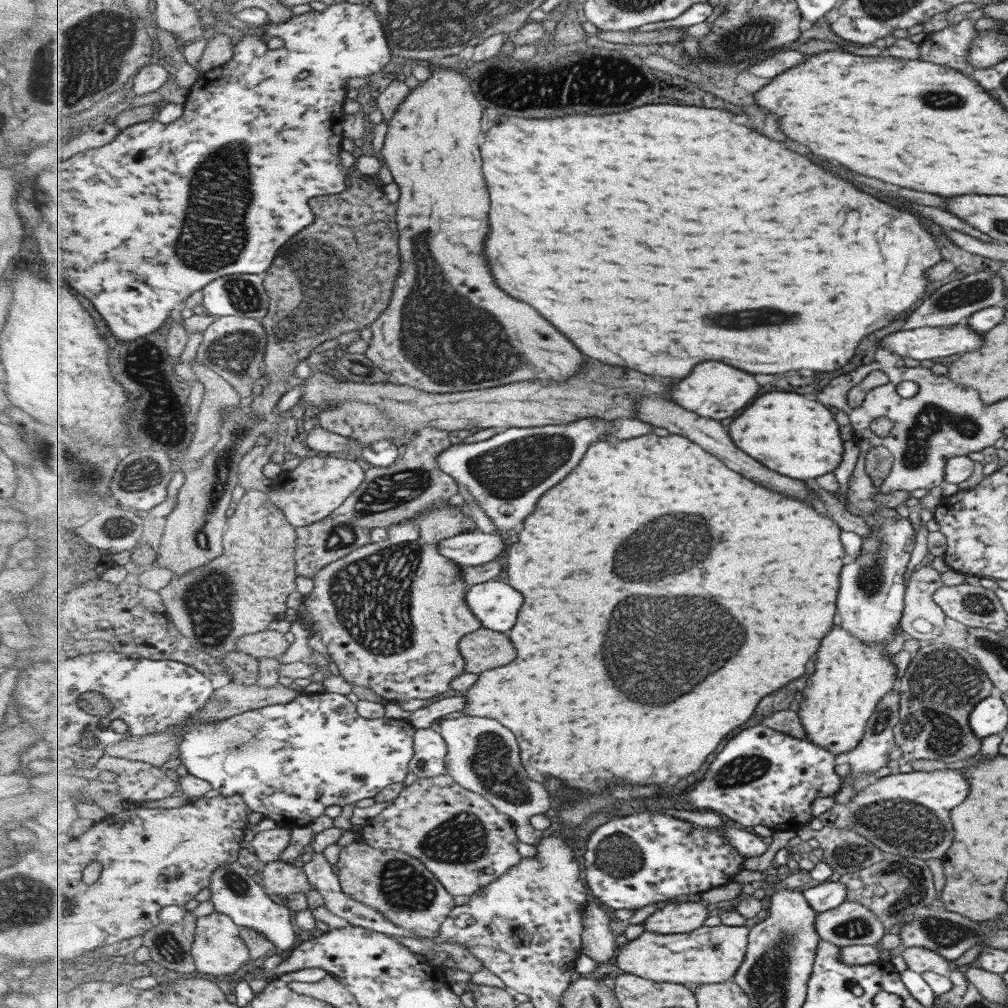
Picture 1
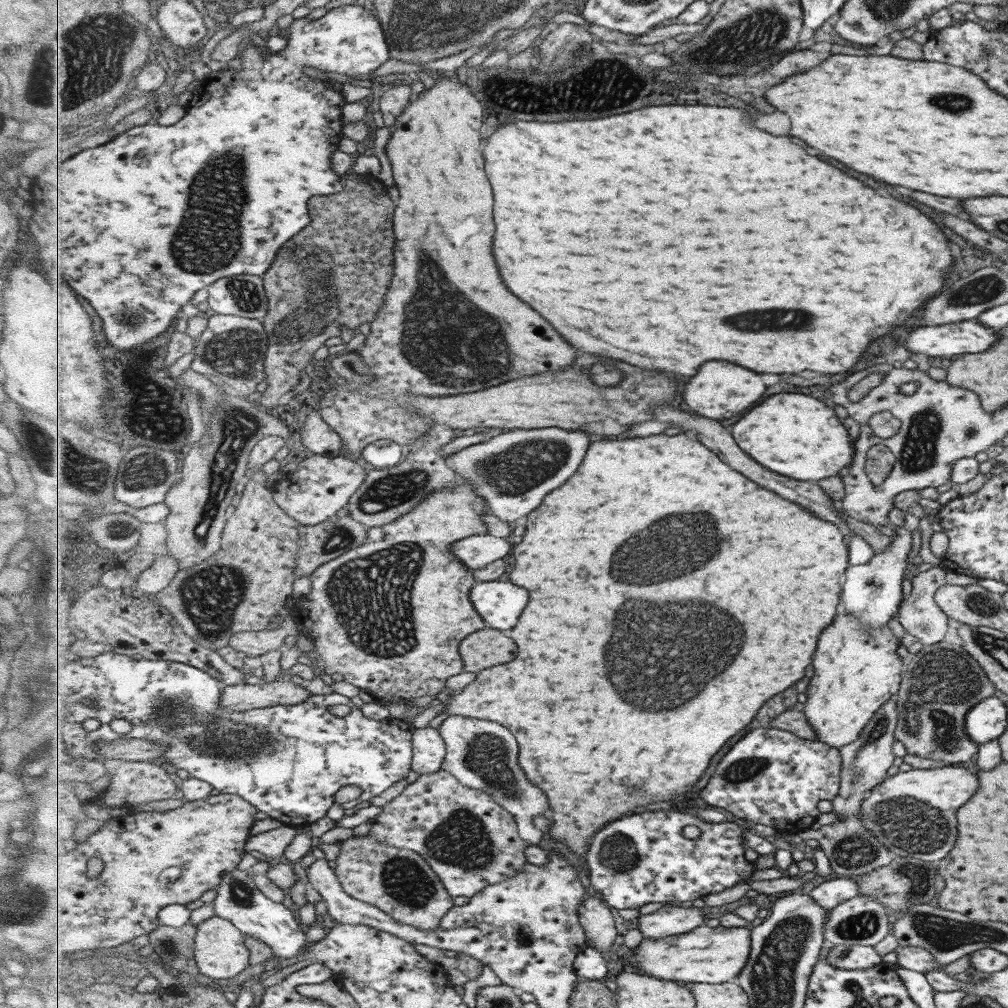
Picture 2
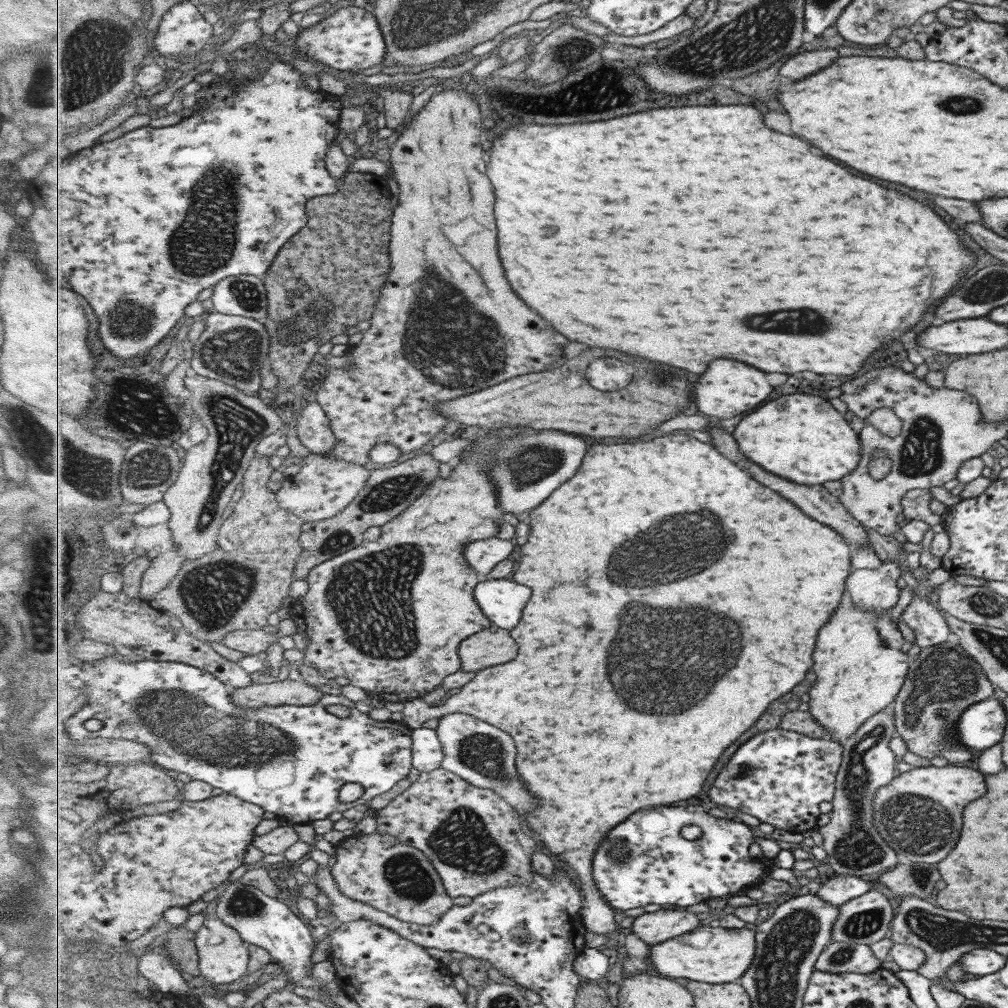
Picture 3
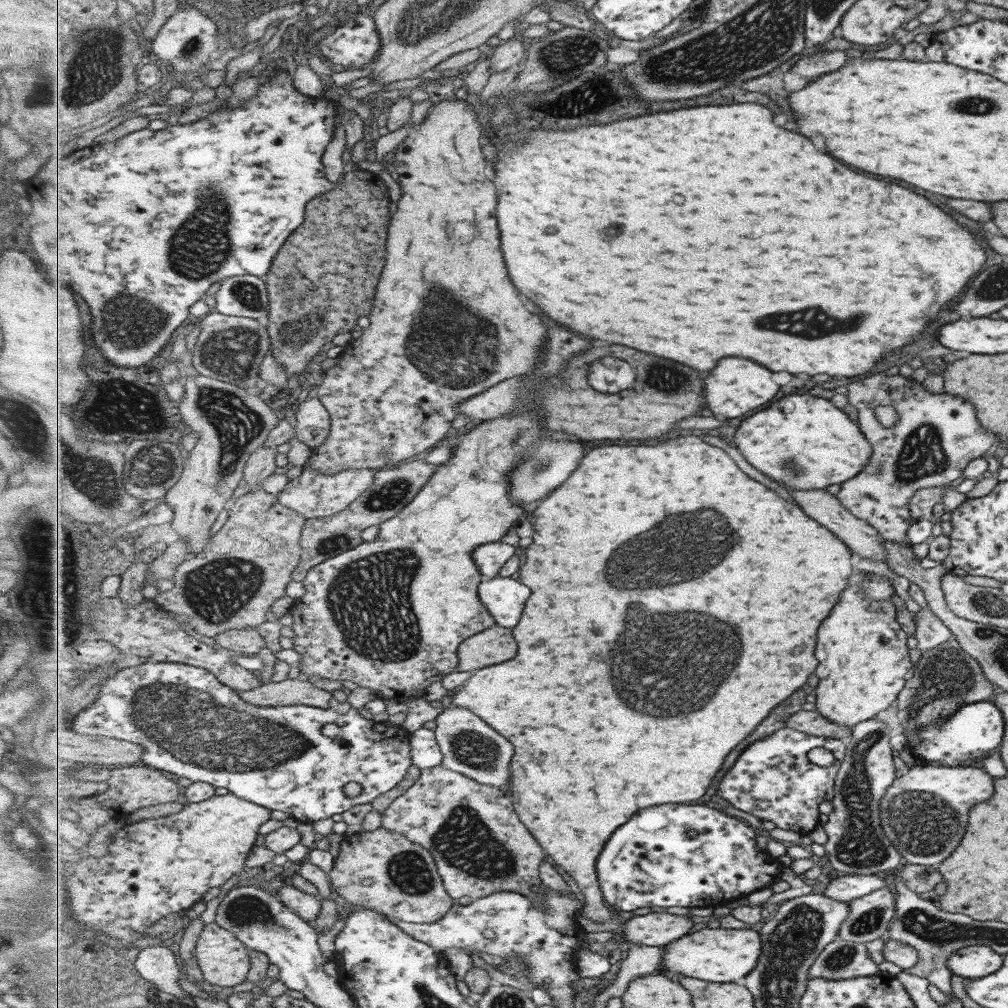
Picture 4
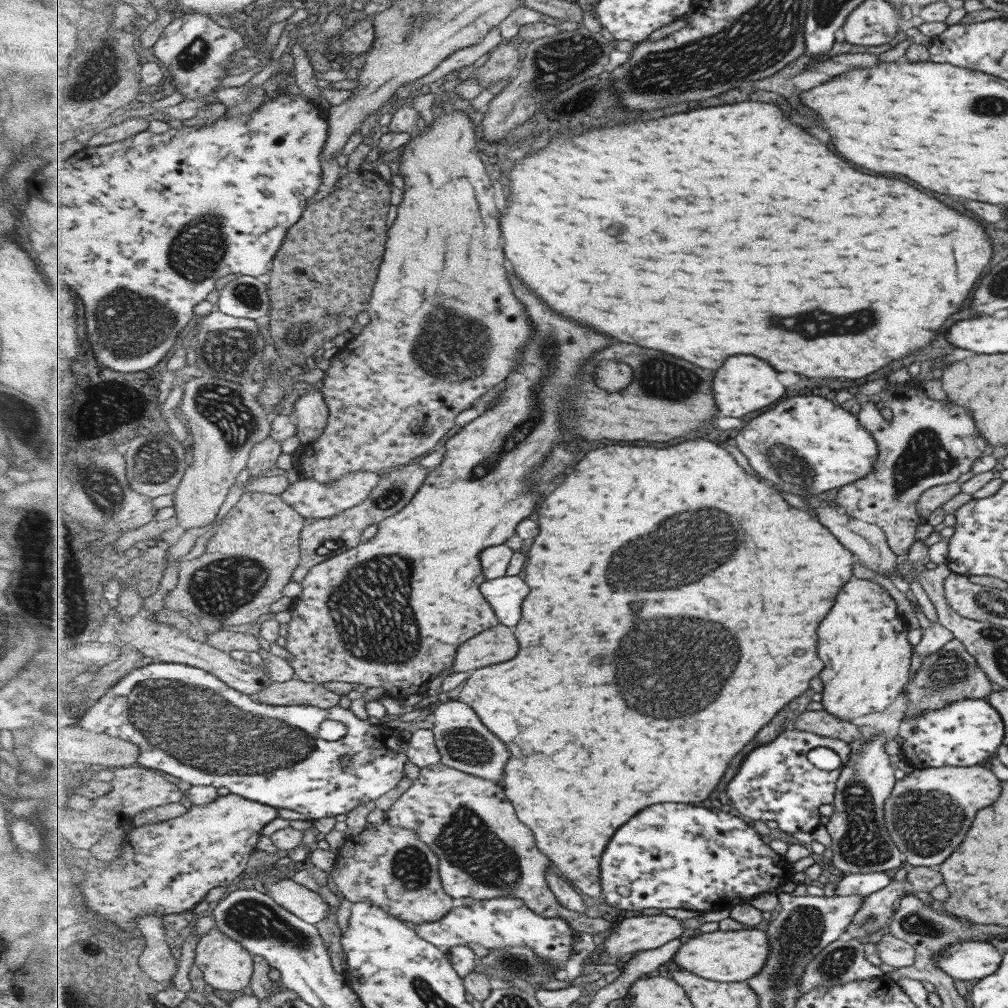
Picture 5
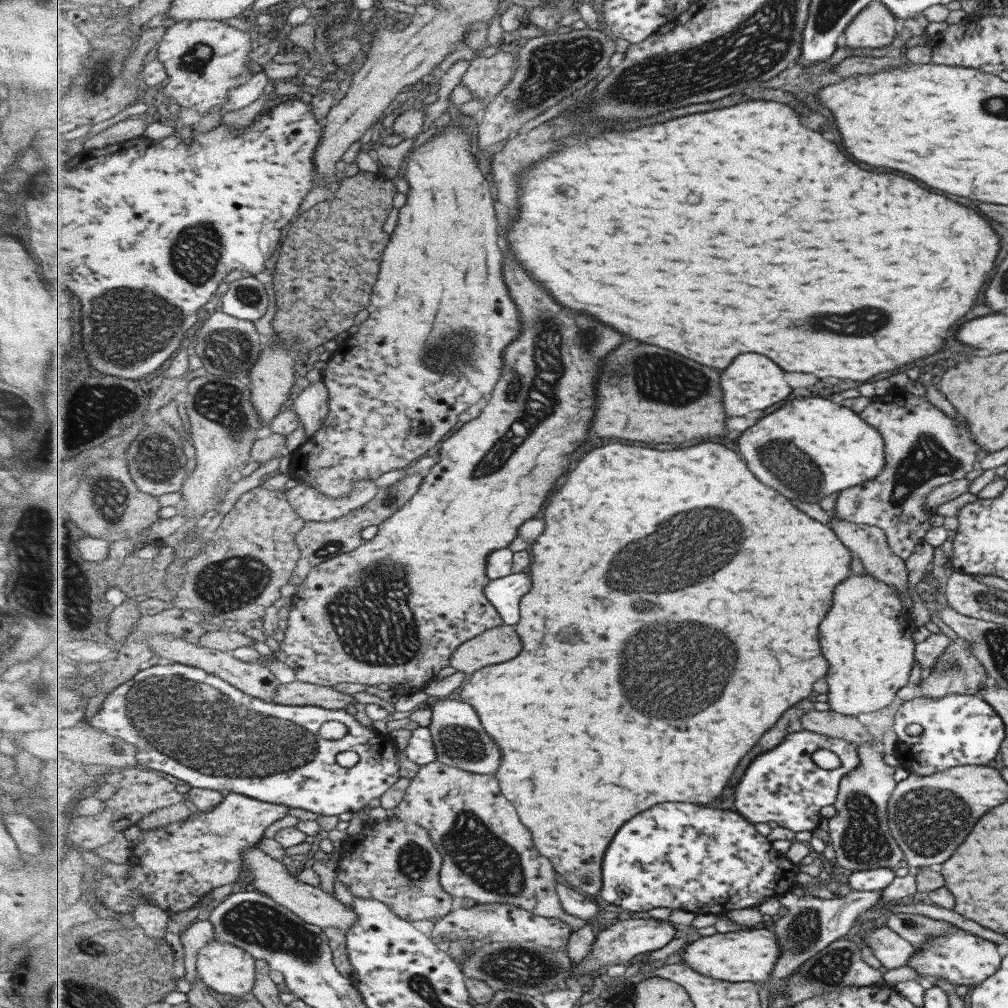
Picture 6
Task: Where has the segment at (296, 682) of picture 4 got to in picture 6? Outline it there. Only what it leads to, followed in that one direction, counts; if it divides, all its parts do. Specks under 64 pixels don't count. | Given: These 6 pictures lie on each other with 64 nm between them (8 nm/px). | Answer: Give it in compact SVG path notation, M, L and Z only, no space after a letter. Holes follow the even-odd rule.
M296 679L293 682L279 684L279 690L273 702L291 706L319 705L327 710L347 710L347 706L357 706L357 700L352 694L344 694L332 687Z

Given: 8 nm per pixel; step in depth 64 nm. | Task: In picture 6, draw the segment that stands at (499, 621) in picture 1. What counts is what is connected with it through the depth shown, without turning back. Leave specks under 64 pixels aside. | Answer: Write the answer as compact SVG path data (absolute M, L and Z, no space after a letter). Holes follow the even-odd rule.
M529 572L511 573L509 576L491 580L487 584L486 595L499 611L504 624L515 625L521 620L519 602L531 588L533 578L529 576Z

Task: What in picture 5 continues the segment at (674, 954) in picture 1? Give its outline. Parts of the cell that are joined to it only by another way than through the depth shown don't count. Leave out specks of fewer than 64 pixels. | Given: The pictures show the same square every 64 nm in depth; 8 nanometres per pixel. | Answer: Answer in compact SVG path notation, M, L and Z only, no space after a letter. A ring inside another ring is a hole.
M745 929L729 932L721 930L709 933L689 934L690 939L681 944L677 954L670 961L670 966L679 966L691 971L707 980L716 980L724 983L742 983L757 976L771 954L769 934L758 929Z

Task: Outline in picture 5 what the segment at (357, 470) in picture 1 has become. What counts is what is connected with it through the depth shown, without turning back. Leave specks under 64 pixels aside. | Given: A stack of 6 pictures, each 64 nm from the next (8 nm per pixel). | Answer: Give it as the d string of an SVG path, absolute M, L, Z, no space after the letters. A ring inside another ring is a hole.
M355 472L355 474L347 474L343 478L339 478L333 484L321 484L303 476L289 486L285 492L281 494L283 499L287 501L297 512L301 513L301 517L309 518L331 518L337 516L357 504L361 504L371 492L373 488L379 484L380 475L375 472Z

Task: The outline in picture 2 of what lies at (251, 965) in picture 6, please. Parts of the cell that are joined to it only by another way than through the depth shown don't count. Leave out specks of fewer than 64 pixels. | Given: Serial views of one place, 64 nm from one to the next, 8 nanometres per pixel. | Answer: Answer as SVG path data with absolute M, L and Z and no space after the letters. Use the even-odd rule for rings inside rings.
M215 914L203 920L198 925L195 942L195 958L200 974L220 981L238 977L250 964L250 948L246 939L241 930L227 918Z

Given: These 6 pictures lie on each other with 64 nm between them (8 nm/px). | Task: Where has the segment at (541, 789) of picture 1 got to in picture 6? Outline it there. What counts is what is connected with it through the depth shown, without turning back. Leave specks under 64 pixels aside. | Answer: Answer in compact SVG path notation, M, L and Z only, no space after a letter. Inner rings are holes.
M438 699L431 707L430 728L438 762L476 774L495 776L501 766L501 752L489 736L474 705L467 701Z

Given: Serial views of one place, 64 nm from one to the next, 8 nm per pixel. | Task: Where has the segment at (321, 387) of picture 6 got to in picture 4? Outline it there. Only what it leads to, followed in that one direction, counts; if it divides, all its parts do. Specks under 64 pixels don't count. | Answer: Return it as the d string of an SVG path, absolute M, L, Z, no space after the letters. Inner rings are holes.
M318 396L298 405L293 420L297 430L296 438L311 450L323 445L331 433L330 412Z

